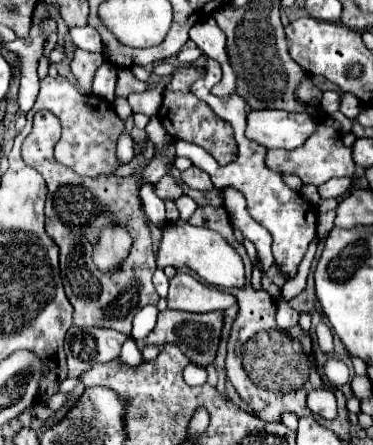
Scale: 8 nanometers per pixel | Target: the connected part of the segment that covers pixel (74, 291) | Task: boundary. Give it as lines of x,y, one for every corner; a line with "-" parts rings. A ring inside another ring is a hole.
38,111
34,115
32,133
22,145
22,159
36,167
48,185
46,199
46,233
60,247
60,271
66,297
74,307
74,325
78,327
108,327
130,335
132,319
138,309
158,303
158,293
152,285
152,275
156,271
156,257
152,249
152,235
148,227
148,217
140,205
140,185
156,183
166,173
166,159
154,157
148,167
138,175
128,177
78,177
74,171
66,169
54,159
54,145
60,139
60,121
52,111
-
110,223
122,225
132,235
132,247
122,267
116,273
100,273
92,263
92,253
96,239
104,227

